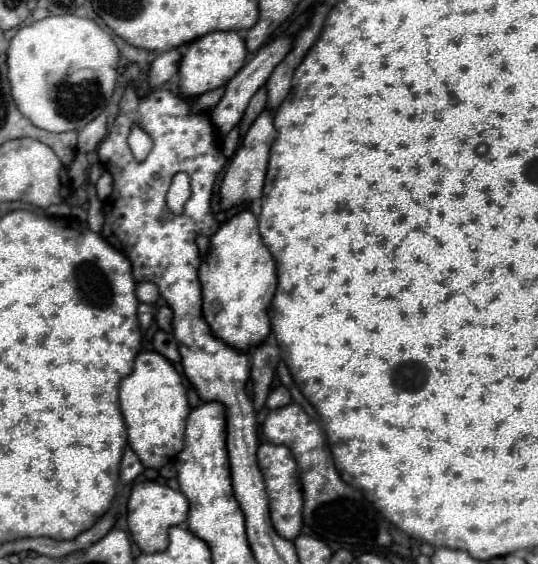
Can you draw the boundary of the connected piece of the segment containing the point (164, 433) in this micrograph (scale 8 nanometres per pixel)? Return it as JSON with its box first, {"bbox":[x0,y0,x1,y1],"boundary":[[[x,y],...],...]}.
{"bbox":[120,352,190,468],"boundary":[[[140,352],[136,356],[134,362],[134,370],[130,376],[122,378],[120,382],[120,408],[124,414],[124,422],[128,428],[128,444],[132,446],[132,450],[138,454],[138,458],[142,460],[142,464],[146,468],[162,468],[164,462],[168,460],[168,448],[176,446],[180,442],[180,450],[184,444],[184,424],[190,412],[188,406],[188,398],[186,398],[186,388],[182,384],[180,374],[176,372],[176,368],[158,352]]]}

